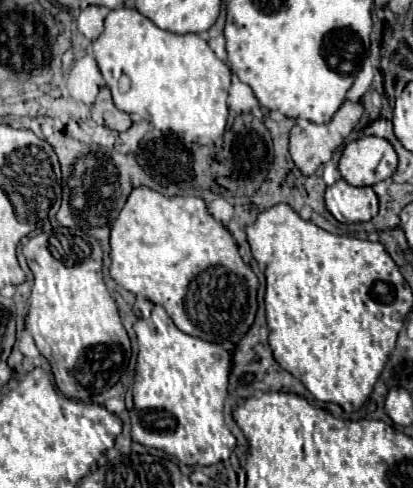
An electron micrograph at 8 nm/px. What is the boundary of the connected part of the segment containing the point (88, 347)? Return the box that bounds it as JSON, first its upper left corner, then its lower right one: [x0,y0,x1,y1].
[23,228,131,400]

